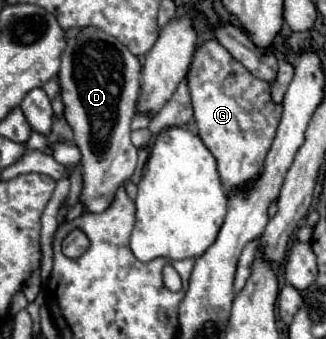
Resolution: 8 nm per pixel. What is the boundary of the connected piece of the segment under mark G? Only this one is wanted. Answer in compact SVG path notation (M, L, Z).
M208 39L196 49L188 71L188 89L198 135L218 163L224 189L244 187L262 173L264 157L280 123L282 105L272 103L270 85L256 79L216 39Z

